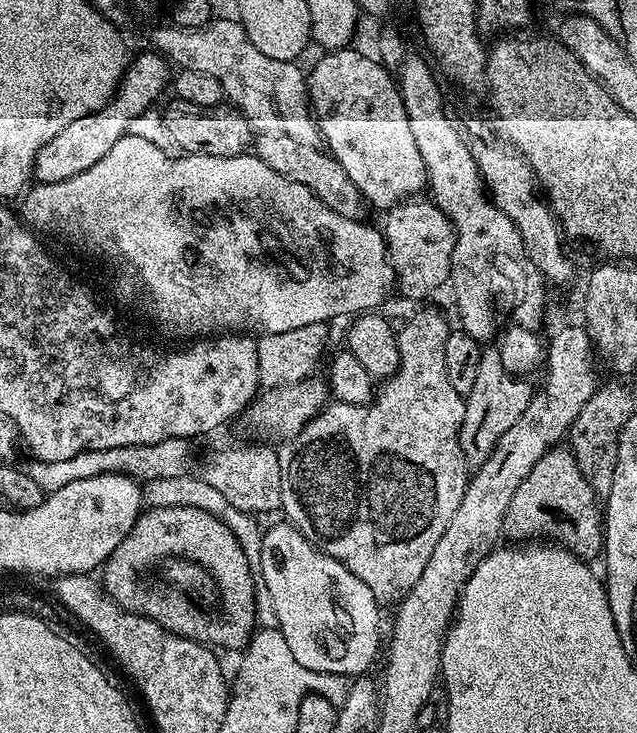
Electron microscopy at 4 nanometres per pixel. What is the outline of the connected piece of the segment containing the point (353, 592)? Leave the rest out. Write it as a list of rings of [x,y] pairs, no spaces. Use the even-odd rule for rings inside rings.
[[[279,522],[272,529],[263,533],[263,544],[261,546],[260,557],[258,559],[258,572],[262,577],[262,587],[270,592],[274,602],[274,612],[276,614],[276,625],[284,636],[286,646],[290,646],[290,654],[294,654],[294,658],[298,658],[298,662],[302,662],[302,666],[306,666],[306,670],[314,670],[315,672],[325,672],[326,674],[338,674],[339,676],[347,676],[349,678],[360,678],[365,675],[364,672],[376,660],[376,655],[381,655],[382,640],[380,644],[380,611],[381,605],[374,598],[374,594],[370,590],[370,586],[366,586],[366,582],[362,582],[362,578],[358,578],[349,568],[342,566],[342,562],[338,562],[333,556],[327,556],[325,552],[320,551],[315,544],[304,539],[304,536],[298,531],[293,524],[287,522]]]

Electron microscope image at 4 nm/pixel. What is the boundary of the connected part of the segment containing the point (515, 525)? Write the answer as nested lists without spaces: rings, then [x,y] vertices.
[[[553,446],[522,478],[522,486],[518,486],[506,510],[503,535],[512,542],[532,542],[535,536],[549,536],[549,541],[567,548],[580,560],[592,562],[604,550],[603,527],[601,501],[576,465],[574,454],[567,447]]]

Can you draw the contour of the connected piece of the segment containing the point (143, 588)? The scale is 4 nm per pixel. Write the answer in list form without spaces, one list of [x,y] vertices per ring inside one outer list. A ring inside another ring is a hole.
[[[186,506],[149,507],[141,511],[130,534],[122,538],[114,554],[110,554],[110,558],[104,561],[103,572],[102,587],[117,604],[122,605],[128,612],[138,612],[149,616],[175,636],[198,640],[202,644],[215,646],[217,649],[243,649],[257,631],[258,580],[254,575],[253,561],[244,553],[238,538],[231,532],[230,526],[214,513]],[[173,558],[190,560],[199,564],[214,584],[220,587],[220,616],[211,616],[210,613],[195,608],[187,600],[189,597],[183,591],[152,592],[151,586],[144,584],[143,576],[147,568],[152,568],[163,560],[171,561]]]

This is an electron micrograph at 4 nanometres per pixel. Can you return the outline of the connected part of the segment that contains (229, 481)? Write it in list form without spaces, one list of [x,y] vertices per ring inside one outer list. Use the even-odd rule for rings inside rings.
[[[269,445],[254,446],[250,448],[232,448],[220,450],[207,456],[206,462],[202,463],[199,470],[196,470],[197,477],[206,482],[225,497],[232,507],[249,513],[253,516],[260,516],[262,512],[277,511],[281,504],[282,480],[281,462],[279,453]]]

